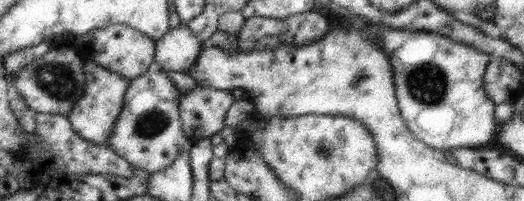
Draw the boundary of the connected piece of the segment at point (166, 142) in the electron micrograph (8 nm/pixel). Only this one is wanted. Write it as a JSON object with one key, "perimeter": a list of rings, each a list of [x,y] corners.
{"perimeter":[[[153,64],[147,73],[130,81],[121,114],[113,126],[107,146],[133,167],[139,167],[151,174],[169,167],[182,151],[188,151],[191,146],[179,121],[177,95],[180,95],[180,91],[175,84]]]}

